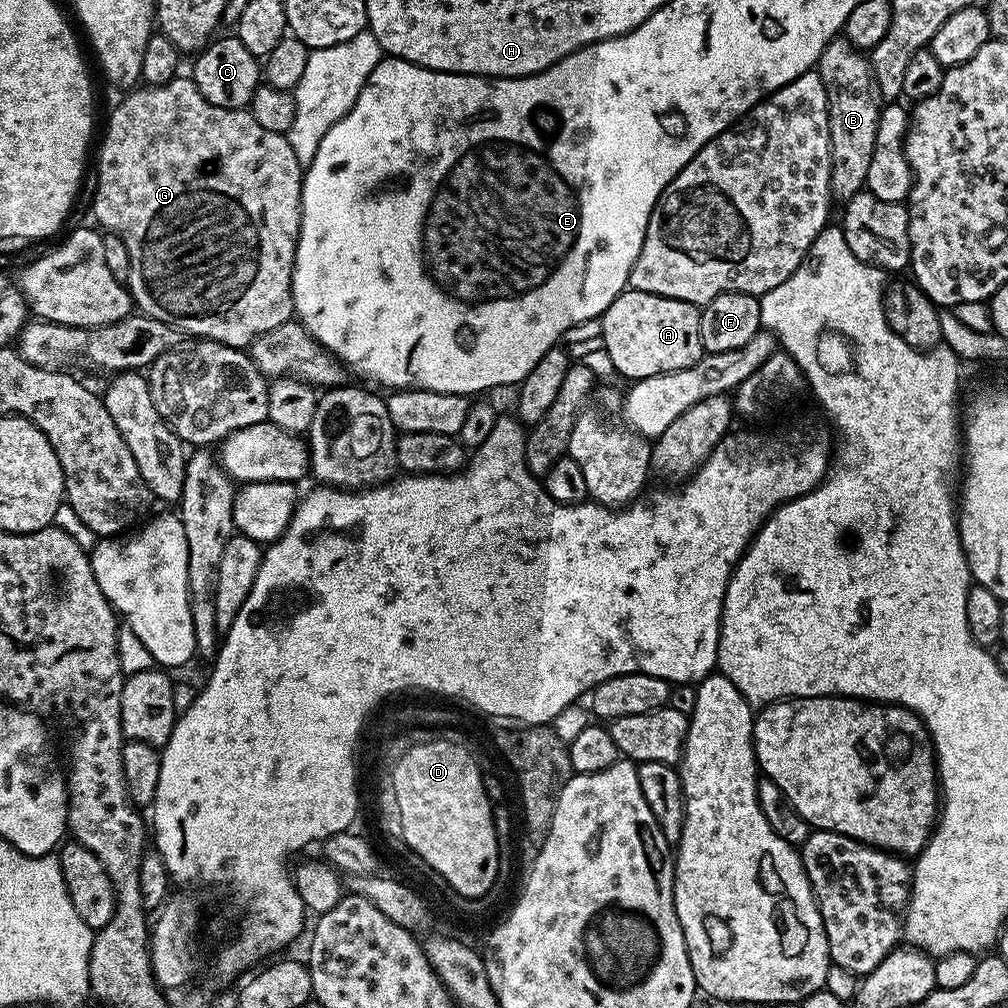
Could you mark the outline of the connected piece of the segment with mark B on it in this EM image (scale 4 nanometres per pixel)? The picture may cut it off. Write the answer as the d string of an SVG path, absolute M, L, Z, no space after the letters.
M831 40L818 61L822 86L826 86L830 122L830 190L836 202L847 202L865 191L870 158L874 155L874 133L878 131L881 105L869 57L849 40Z

